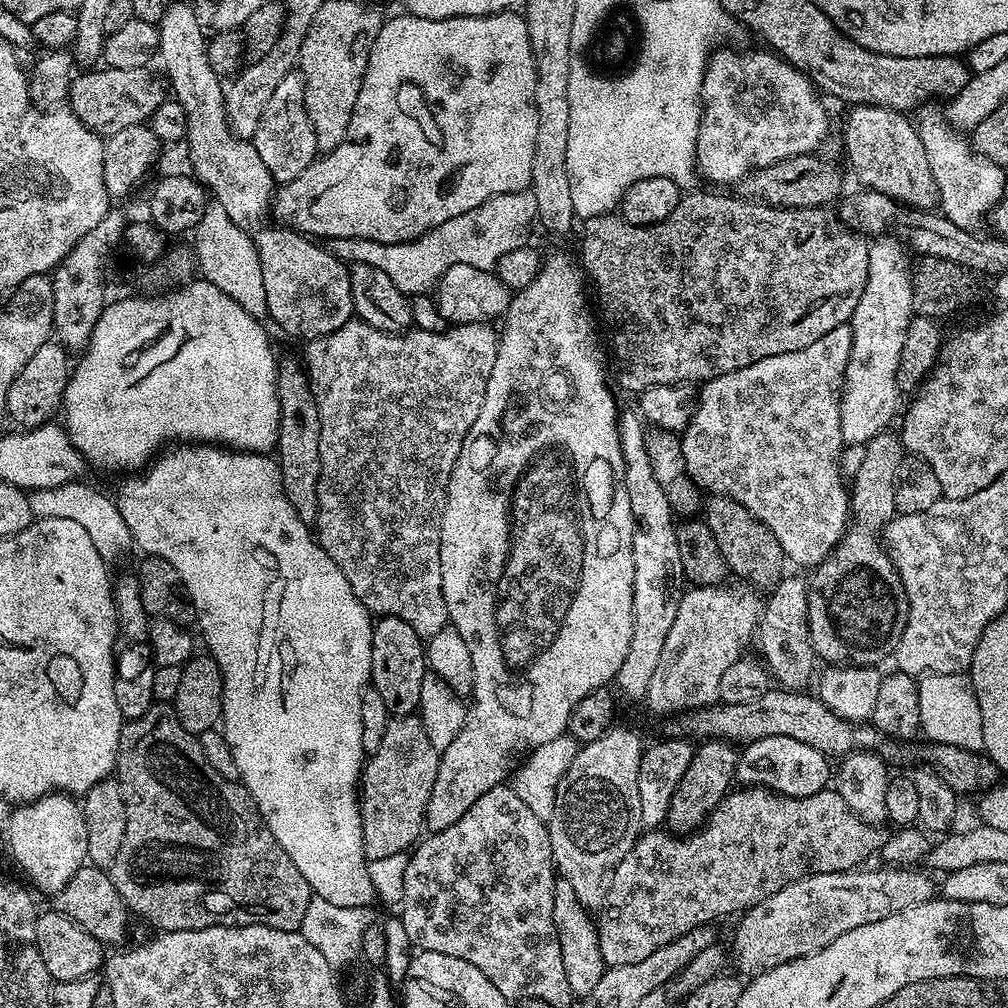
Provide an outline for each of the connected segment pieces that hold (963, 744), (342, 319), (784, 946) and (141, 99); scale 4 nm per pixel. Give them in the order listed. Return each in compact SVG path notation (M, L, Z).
M965 673L958 674L930 674L929 676L921 676L918 680L920 689L918 690L918 710L920 711L920 726L923 735L928 735L927 739L934 744L945 744L946 746L958 746L962 750L970 750L971 752L981 751L984 747L984 739L982 738L982 710L978 706L978 698L972 689L971 679Z
M248 200L220 202L236 226L252 237L262 268L266 311L286 334L304 340L333 333L353 319L355 304L350 290L347 263L329 254L323 245L295 229L266 226L270 208L248 204Z
M880 866L877 872L864 871L803 876L790 882L790 886L782 886L778 894L770 894L766 902L749 908L739 917L736 937L730 943L731 959L736 959L735 971L741 977L751 978L787 960L809 956L830 946L846 930L858 930L858 926L890 918L898 910L922 906L922 902L933 899L938 892L927 871L916 872L920 870L906 866Z
M107 66L85 71L88 72L85 76L77 75L69 86L67 99L70 101L70 107L86 127L97 132L102 138L118 134L118 130L126 130L126 126L151 121L153 112L156 112L158 106L166 99L166 84L159 75L151 76L148 71L147 67L109 68Z

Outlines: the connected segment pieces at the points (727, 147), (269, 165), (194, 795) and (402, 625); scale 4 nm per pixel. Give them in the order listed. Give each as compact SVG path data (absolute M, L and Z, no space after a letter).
M724 48L721 52L713 51L708 57L707 65L704 69L704 85L700 91L700 129L696 135L696 166L701 177L709 180L709 185L720 186L716 184L735 185L746 174L750 174L759 168L766 168L771 164L780 164L783 160L789 160L795 156L806 156L817 151L816 148L828 136L828 112L824 109L822 101L816 97L817 89L811 80L804 73L796 69L793 64L789 64L783 56L777 56L771 50L764 52L735 52L732 48Z
M293 70L278 82L270 102L266 102L266 110L262 110L262 122L258 122L258 130L252 136L252 143L258 150L258 158L266 170L270 170L273 181L277 185L290 182L306 170L306 166L314 163L318 156L316 135L310 114L304 105L304 77Z
M153 703L152 708L146 710L146 714L142 714L142 718L129 720L121 728L114 776L120 782L122 798L126 802L126 838L122 838L122 850L118 850L118 858L114 858L114 866L110 870L110 875L129 913L136 915L137 912L142 919L149 920L160 932L241 924L265 924L287 932L299 930L302 926L302 918L306 916L306 906L310 906L310 902L314 899L312 888L306 882L306 878L298 874L298 866L290 862L290 854L286 854L286 850L278 846L274 834L270 834L247 788L243 783L222 778L222 774L218 774L218 770L214 770L214 766L206 762L206 754L202 754L199 739L178 723L173 709L167 703Z
M379 617L372 626L370 646L371 683L386 702L389 717L411 716L420 707L422 678L429 671L425 641L402 618Z

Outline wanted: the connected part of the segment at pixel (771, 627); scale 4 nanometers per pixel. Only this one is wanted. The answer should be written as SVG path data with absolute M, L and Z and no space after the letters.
M798 576L783 577L769 591L757 623L756 640L760 642L761 657L773 676L787 691L803 691L814 670L816 655L809 636L808 584Z

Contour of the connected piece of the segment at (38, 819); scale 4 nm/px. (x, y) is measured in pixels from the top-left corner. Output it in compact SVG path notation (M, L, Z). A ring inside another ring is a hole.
M68 794L39 796L38 799L31 800L29 804L21 804L11 809L13 812L8 820L8 848L12 851L17 866L28 875L27 883L37 893L40 891L54 894L62 890L62 886L66 886L66 882L70 882L70 878L74 878L74 874L78 874L78 870L85 867L88 858L86 822L81 805L77 801L75 804L72 800L75 799Z

